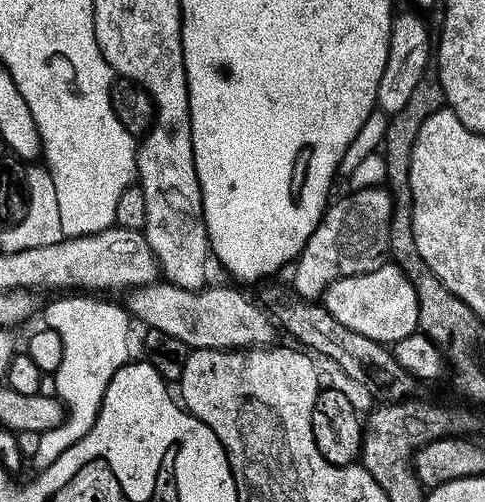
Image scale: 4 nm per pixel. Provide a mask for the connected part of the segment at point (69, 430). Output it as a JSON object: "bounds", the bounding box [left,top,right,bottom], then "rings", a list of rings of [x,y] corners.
{"bounds":[33,297,131,471],"rings":[[[104,297],[59,298],[44,307],[44,325],[62,337],[62,363],[55,373],[56,397],[67,411],[67,417],[40,435],[37,455],[33,458],[36,471],[43,471],[55,464],[71,444],[75,444],[95,424],[101,411],[101,401],[107,396],[109,381],[115,372],[130,361],[129,322],[131,315],[124,305],[104,302]]]}

